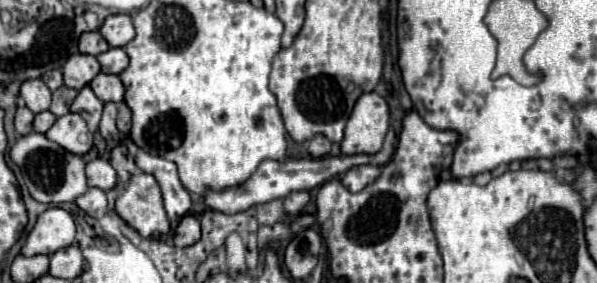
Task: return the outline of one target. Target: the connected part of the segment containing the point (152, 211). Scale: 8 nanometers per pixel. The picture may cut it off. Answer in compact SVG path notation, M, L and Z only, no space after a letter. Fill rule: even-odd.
M136 172L124 192L116 198L118 216L140 236L168 234L170 222L162 206L160 186L154 176Z

